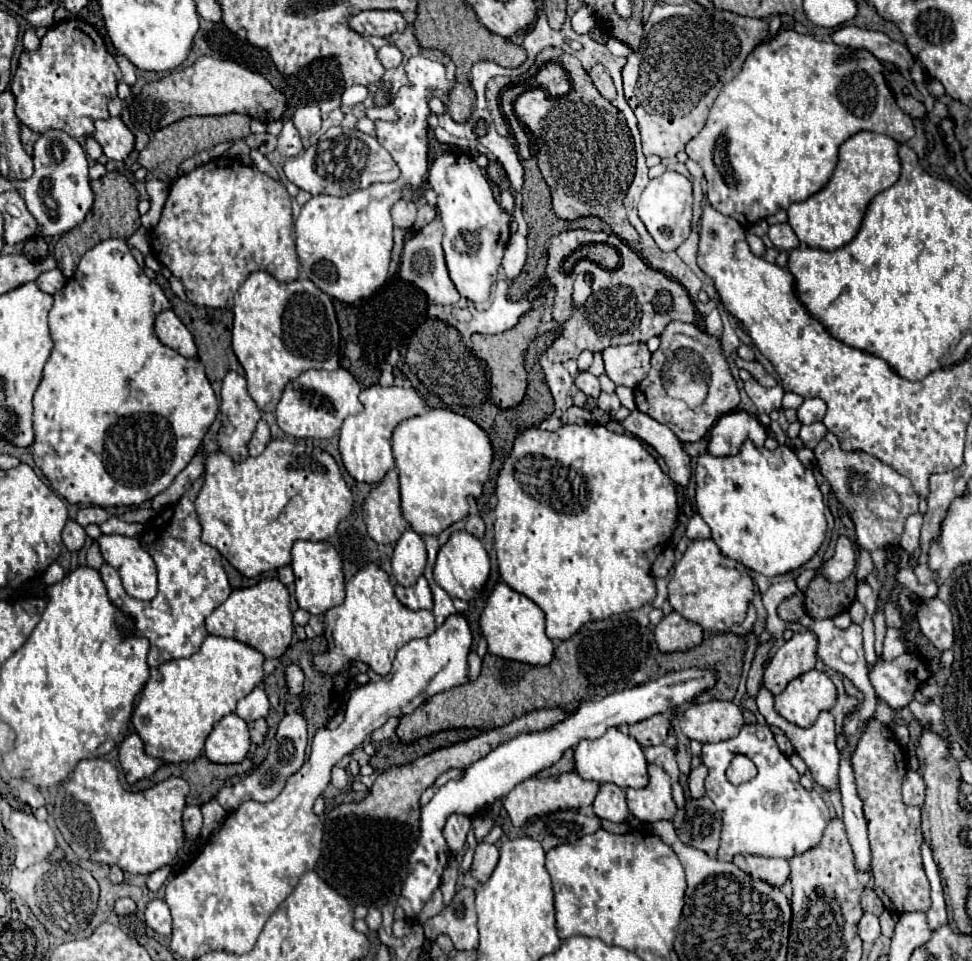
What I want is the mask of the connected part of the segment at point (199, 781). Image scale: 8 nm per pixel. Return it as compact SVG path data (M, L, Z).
M199 755L195 761L189 763L179 763L179 765L163 765L159 769L161 779L167 779L171 773L183 777L189 781L189 795L187 795L187 805L203 805L211 801L219 789L225 785L225 781L233 775L243 775L253 767L251 759L243 759L241 763L235 765L217 765L211 763L205 755Z

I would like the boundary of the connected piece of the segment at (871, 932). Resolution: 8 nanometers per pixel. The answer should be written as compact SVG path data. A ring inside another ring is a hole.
M865 913L861 919L859 919L859 937L861 941L875 941L879 935L881 935L881 927L879 927L879 919L871 913Z

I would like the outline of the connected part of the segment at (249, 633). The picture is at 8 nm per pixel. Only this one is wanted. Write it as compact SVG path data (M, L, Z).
M263 579L253 587L233 589L233 593L207 617L205 627L211 635L231 637L231 639L243 641L243 643L259 649L265 655L265 659L281 657L285 653L285 649L289 647L291 637L293 637L293 613L291 613L291 607L289 607L289 591L279 579Z

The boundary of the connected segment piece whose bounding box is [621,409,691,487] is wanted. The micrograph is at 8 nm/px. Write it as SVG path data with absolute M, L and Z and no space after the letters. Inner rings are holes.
M639 409L631 411L631 415L621 423L629 433L633 433L637 439L649 443L657 449L657 453L665 459L669 467L669 477L681 485L687 487L691 479L691 457L683 451L681 441L669 431L667 425L655 421L653 417L641 413Z

